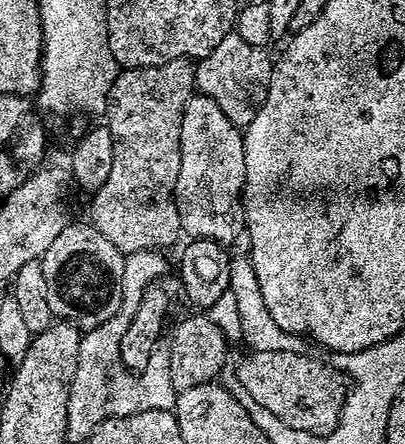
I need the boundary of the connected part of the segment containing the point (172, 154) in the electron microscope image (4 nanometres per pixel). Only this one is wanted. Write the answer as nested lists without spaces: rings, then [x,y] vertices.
[[[187,58],[171,60],[159,64],[157,68],[125,68],[117,71],[108,91],[106,113],[106,127],[114,141],[114,162],[110,162],[106,182],[91,193],[92,205],[88,208],[87,219],[102,234],[106,234],[106,238],[110,238],[120,252],[144,252],[164,246],[160,244],[172,244],[176,240],[176,232],[178,236],[181,231],[176,183],[178,170],[182,170],[182,110],[186,110],[186,102],[190,102],[196,91],[196,70],[193,61]]]

